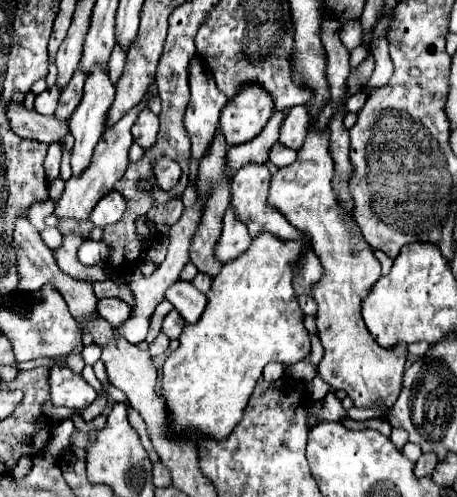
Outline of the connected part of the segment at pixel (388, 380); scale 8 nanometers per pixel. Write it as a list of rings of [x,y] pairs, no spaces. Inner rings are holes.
[[[312,128],[308,132],[308,138],[304,140],[302,148],[298,150],[298,158],[296,162],[292,162],[286,168],[280,168],[272,180],[270,180],[270,192],[268,192],[268,204],[276,210],[280,210],[288,222],[292,226],[296,226],[300,232],[306,232],[312,236],[312,250],[318,254],[318,258],[322,258],[322,266],[324,266],[324,278],[322,282],[318,282],[312,290],[312,298],[318,304],[318,314],[316,314],[316,324],[318,324],[318,332],[320,332],[320,342],[324,346],[324,358],[318,364],[318,370],[322,374],[322,378],[334,388],[334,390],[344,390],[352,400],[354,406],[370,406],[380,402],[382,408],[392,408],[392,404],[396,402],[400,390],[402,390],[402,374],[404,374],[404,362],[406,362],[406,344],[398,342],[392,348],[382,348],[376,344],[376,340],[370,336],[362,314],[360,314],[360,306],[362,300],[368,296],[368,292],[372,290],[374,282],[378,282],[380,278],[380,264],[372,254],[372,248],[366,246],[366,240],[362,238],[362,234],[358,232],[358,238],[354,238],[354,234],[350,234],[350,226],[346,226],[346,222],[342,222],[340,210],[338,210],[338,202],[334,202],[334,192],[332,192],[332,176],[334,176],[334,160],[330,158],[330,150],[328,150],[328,134],[316,134]]]

